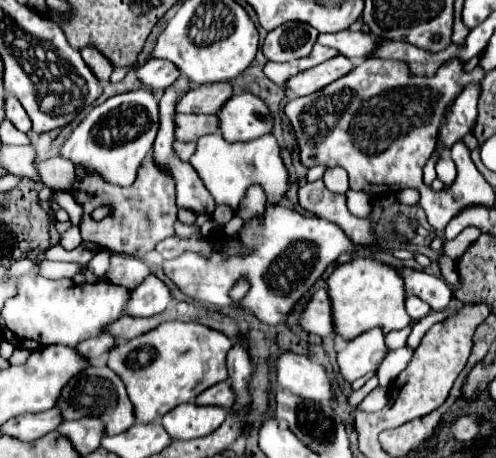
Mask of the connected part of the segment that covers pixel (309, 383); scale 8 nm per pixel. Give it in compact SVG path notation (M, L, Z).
M283 353L277 359L277 383L281 389L303 399L323 403L335 399L335 391L325 367L295 353Z

